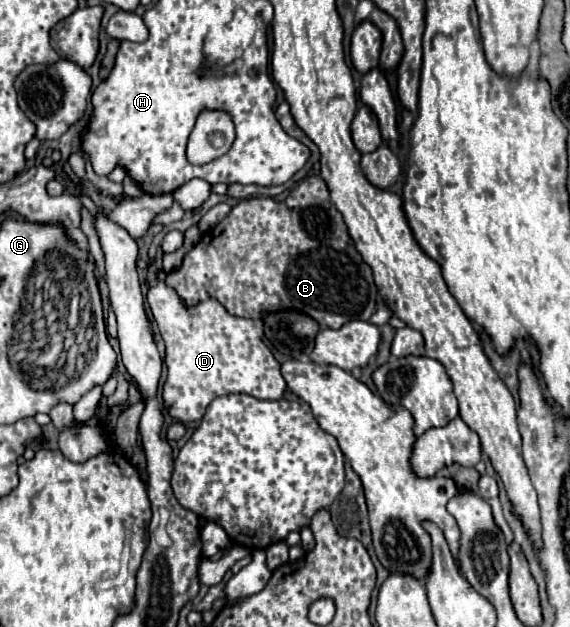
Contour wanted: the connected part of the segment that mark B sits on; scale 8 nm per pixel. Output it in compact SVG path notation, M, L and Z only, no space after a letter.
M321 177L303 179L283 201L275 201L273 197L239 201L215 229L203 233L201 241L185 255L183 265L167 273L165 283L173 287L187 305L213 297L223 303L231 315L251 319L263 317L269 311L299 309L311 315L321 327L331 329L337 329L351 319L369 321L377 309L377 287L371 267L355 249L347 225L331 203L329 189Z

